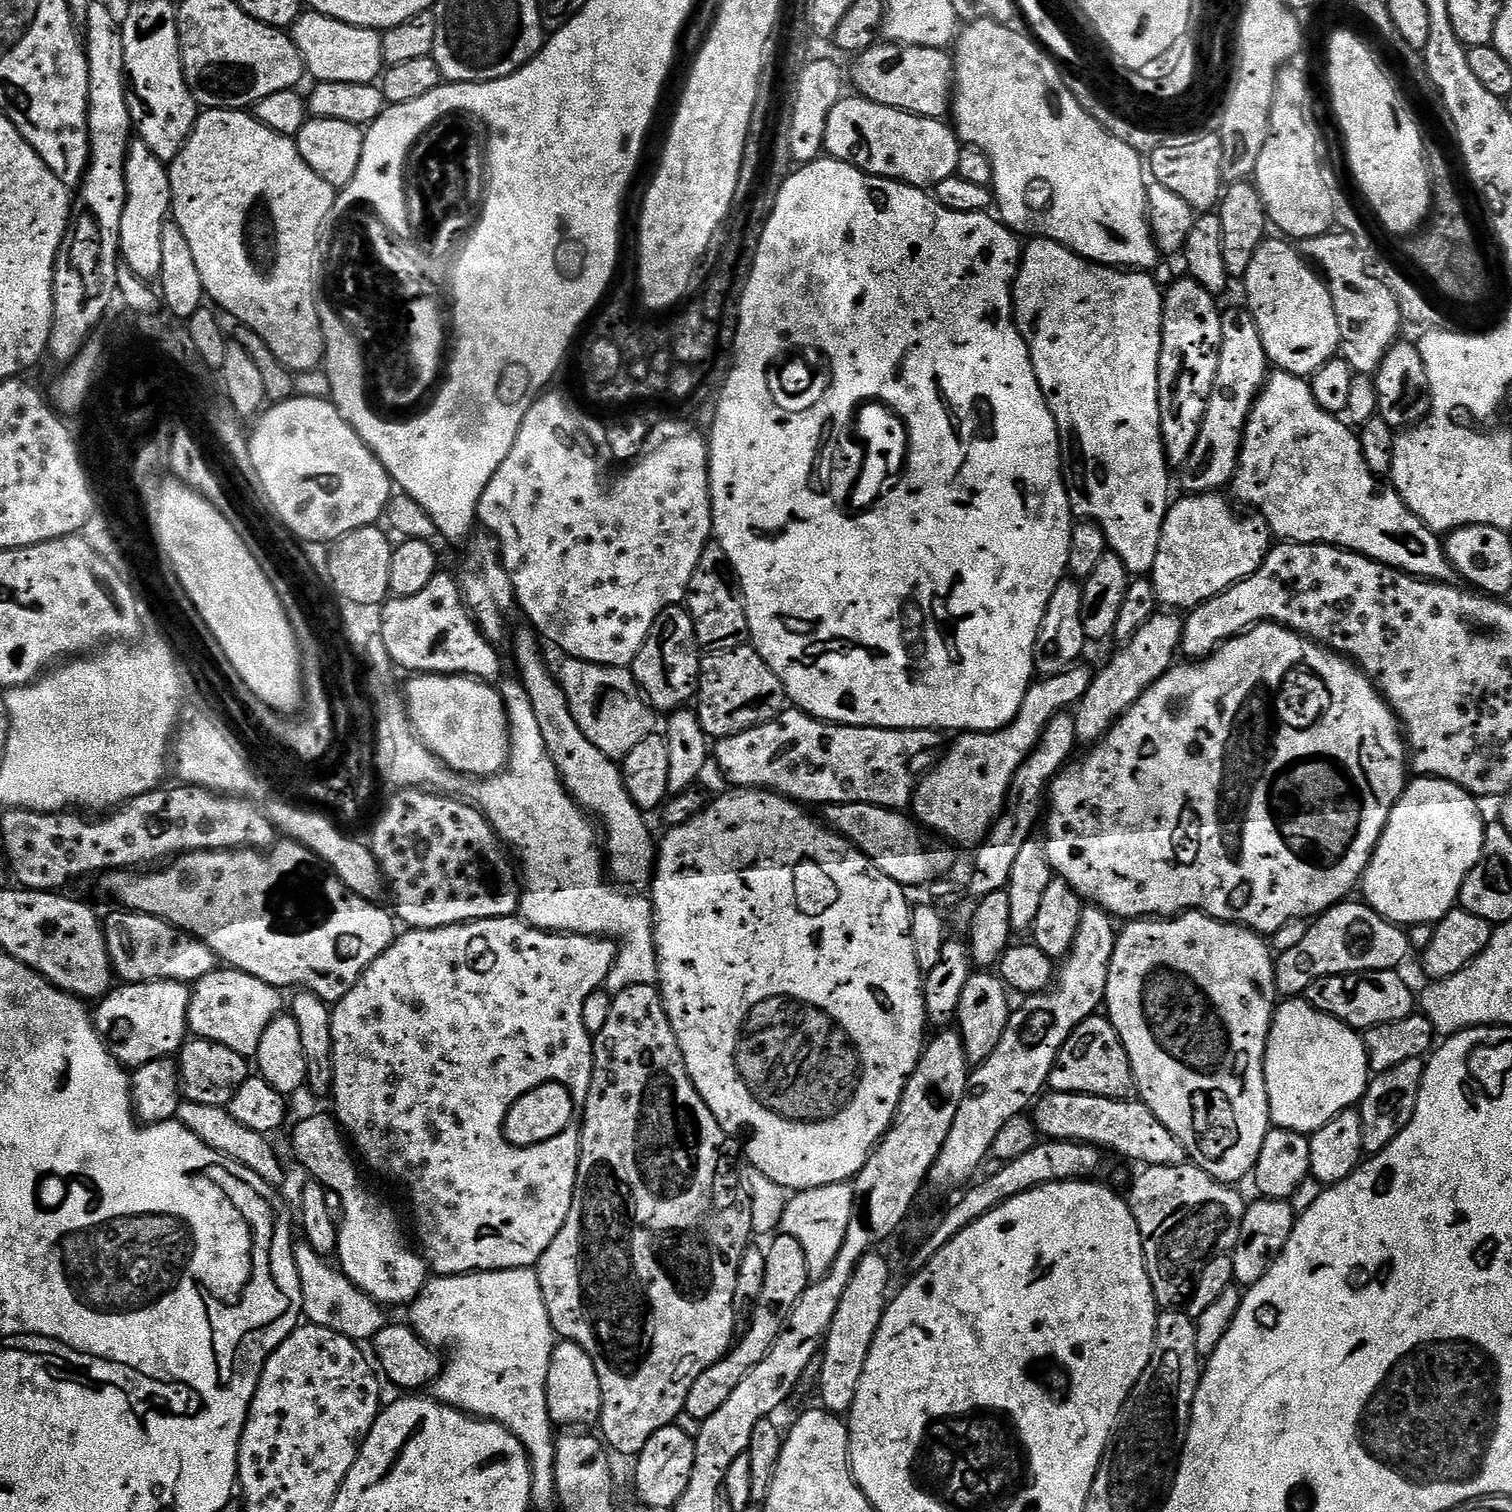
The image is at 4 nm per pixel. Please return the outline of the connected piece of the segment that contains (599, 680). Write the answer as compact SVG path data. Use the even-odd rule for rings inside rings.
M571 658L565 659L563 662L565 664L561 666L560 672L558 668L558 679L566 694L566 702L570 702L570 714L574 714L574 722L578 722L578 730L582 730L582 734L586 734L586 738L590 738L590 742L594 742L594 746L598 746L598 750L602 750L602 754L606 754L611 760L623 761L624 756L630 754L630 750L634 750L634 746L638 746L638 742L642 742L642 738L651 736L657 731L657 713L645 700L644 693L641 692L635 678L632 677L631 667L615 668Z

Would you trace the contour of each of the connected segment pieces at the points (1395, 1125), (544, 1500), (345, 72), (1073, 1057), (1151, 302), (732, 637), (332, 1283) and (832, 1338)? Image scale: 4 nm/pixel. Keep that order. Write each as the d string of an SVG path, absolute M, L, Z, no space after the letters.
M1410 1058L1406 1062L1398 1062L1385 1072L1377 1072L1368 1081L1368 1089L1360 1099L1358 1111L1362 1118L1362 1146L1365 1153L1381 1152L1414 1118L1414 1110L1418 1106L1418 1094L1424 1077L1425 1061L1421 1058Z
M507 1268L504 1272L467 1272L465 1276L436 1276L429 1279L419 1296L410 1305L412 1320L410 1327L421 1336L427 1344L435 1346L437 1349L452 1348L452 1361L447 1361L446 1367L441 1371L440 1377L434 1385L435 1399L441 1404L448 1404L452 1408L459 1408L462 1412L467 1412L477 1418L492 1420L495 1424L501 1424L510 1434L514 1434L522 1442L522 1446L528 1451L528 1457L532 1463L532 1491L537 1505L548 1508L551 1504L557 1503L556 1495L556 1442L557 1437L552 1436L554 1425L548 1413L548 1403L546 1402L546 1378L550 1370L550 1358L554 1347L554 1333L550 1314L546 1310L546 1302L542 1298L542 1286L532 1268Z
M304 10L292 25L290 35L302 54L307 75L313 76L313 81L322 84L326 82L375 84L386 67L382 54L384 38L377 29L354 26L323 16L321 12Z
M1097 1014L1076 1027L1058 1054L1048 1088L1054 1092L1081 1092L1115 1100L1129 1099L1136 1092L1126 1046L1122 1046L1122 1038L1114 1030L1111 1020Z
M1043 238L1029 239L1029 244L1023 245L1020 254L1020 269L1016 272L1016 278L1012 282L1012 310L1016 313L1016 325L1022 334L1022 338L1026 342L1026 346L1030 350L1030 358L1034 366L1034 374L1038 378L1038 386L1042 390L1042 394L1046 398L1046 402L1050 406L1050 414L1054 414L1054 422L1060 431L1060 443L1062 445L1062 471L1064 473L1064 483L1068 485L1068 501L1072 507L1073 517L1080 520L1094 520L1102 526L1102 530L1108 539L1108 546L1111 551L1116 553L1118 558L1122 558L1122 562L1128 567L1129 573L1144 572L1151 573L1154 566L1154 558L1158 554L1158 542L1162 534L1162 526L1164 519L1170 507L1170 499L1168 500L1168 471L1170 465L1168 459L1164 457L1164 443L1162 442L1162 434L1160 433L1160 403L1158 402L1158 362L1160 361L1160 351L1162 350L1162 326L1164 325L1164 298L1162 288L1159 288L1154 281L1151 280L1149 273L1144 270L1125 270L1107 264L1094 264L1091 260L1084 259L1077 252L1072 252L1066 246L1062 246L1053 240Z
M710 542L702 550L698 566L694 566L694 574L688 583L686 607L694 622L694 634L701 649L728 652L749 643L744 595L730 558L726 558L726 550L722 550L720 544Z
M299 1241L294 1247L296 1269L299 1270L300 1285L303 1290L302 1312L309 1323L326 1326L326 1314L332 1316L336 1313L333 1328L346 1337L357 1342L375 1339L384 1327L387 1327L387 1312L383 1305L371 1299L365 1292L356 1287L354 1283L337 1267L328 1266L319 1256L321 1254L308 1241Z
M869 1254L862 1258L862 1262L858 1262L850 1278L850 1286L846 1286L846 1294L842 1294L838 1310L834 1310L834 1322L830 1322L830 1330L822 1341L824 1365L818 1397L820 1396L821 1400L819 1403L833 1414L847 1414L852 1409L854 1394L858 1394L858 1378L862 1378L870 1346L878 1334L878 1326L890 1300L888 1264L876 1255L880 1254Z

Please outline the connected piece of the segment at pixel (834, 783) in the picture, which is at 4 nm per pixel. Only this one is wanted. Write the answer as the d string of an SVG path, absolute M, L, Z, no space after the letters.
M792 706L780 713L775 720L742 734L727 736L714 744L714 764L729 780L733 789L754 788L777 792L801 805L820 804L873 804L889 810L909 807L914 791L914 776L925 769L934 768L946 748L939 731L931 728L859 728L849 724L829 724L827 720L815 720L806 712Z

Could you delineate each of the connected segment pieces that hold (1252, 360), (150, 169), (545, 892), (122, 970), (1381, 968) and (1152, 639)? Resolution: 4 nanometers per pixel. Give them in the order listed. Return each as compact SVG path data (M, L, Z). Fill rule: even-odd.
M1225 307L1222 312L1222 342L1220 343L1220 361L1218 374L1214 378L1214 390L1210 390L1210 398L1206 406L1206 418L1202 418L1202 426L1198 434L1198 442L1194 442L1194 450L1190 450L1190 458L1179 469L1180 484L1188 494L1212 494L1224 490L1231 485L1236 467L1240 464L1240 448L1244 444L1244 431L1252 413L1252 406L1265 380L1270 375L1270 361L1262 346L1262 334L1258 334L1258 326L1254 322L1247 307Z
M138 138L133 139L128 147L128 161L126 162L126 206L122 210L122 230L120 231L120 255L123 263L130 271L145 282L159 281L162 270L162 230L169 223L172 211L172 183L168 177L168 164L158 159L154 150L146 146Z
M512 680L506 681L498 688L508 711L508 727L512 729L512 753L508 755L508 765L494 776L477 779L473 783L476 785L472 788L470 800L484 813L492 829L500 835L501 841L511 849L514 856L516 851L515 859L522 865L519 915L528 924L534 925L535 928L543 928L545 932L602 936L619 942L616 961L606 981L607 991L615 994L630 986L656 984L660 978L660 971L656 961L656 930L652 922L652 901L644 894L629 894L606 875L602 844L601 841L600 844L596 841L597 825L593 817L585 812L564 788L560 773L548 757L548 751L542 742L542 730L538 730L538 718L534 718L530 698L523 684Z
M127 910L115 911L103 917L102 927L112 958L112 969L123 983L141 984L155 980L195 982L216 971L218 957L197 936L167 924L157 916Z
M1352 903L1335 904L1330 910L1323 912L1321 916L1315 917L1308 924L1306 938L1302 938L1302 942L1298 942L1298 946L1293 946L1291 950L1279 953L1275 957L1276 990L1281 997L1296 998L1301 994L1307 993L1308 987L1314 982L1318 982L1318 978L1348 976L1352 972L1387 972L1396 970L1401 967L1399 964L1407 956L1410 956L1408 933L1401 925L1385 920L1374 909L1369 908L1367 903Z
M1176 614L1164 615L1168 616L1150 617L1129 638L1128 645L1118 649L1113 654L1112 661L1101 672L1097 671L1093 675L1090 690L1086 690L1086 694L1074 709L1074 730L1081 745L1091 746L1097 740L1104 739L1116 725L1116 721L1128 713L1130 706L1134 706L1138 698L1142 698L1146 689L1154 686L1158 678L1162 678L1174 667L1176 652L1178 656L1180 640L1184 636L1184 621Z

